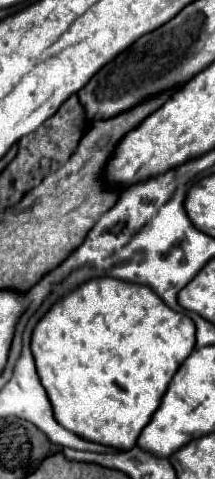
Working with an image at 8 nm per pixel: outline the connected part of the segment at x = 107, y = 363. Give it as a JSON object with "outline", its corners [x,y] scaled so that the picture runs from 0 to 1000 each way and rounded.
{"outline":[[[433,580],[312,614],[181,668],[144,706],[172,781],[228,823],[265,881],[395,919],[544,939],[600,939],[637,927],[656,898],[749,843],[805,781],[898,727],[907,676],[879,660],[758,635],[693,597],[535,580]]]}

